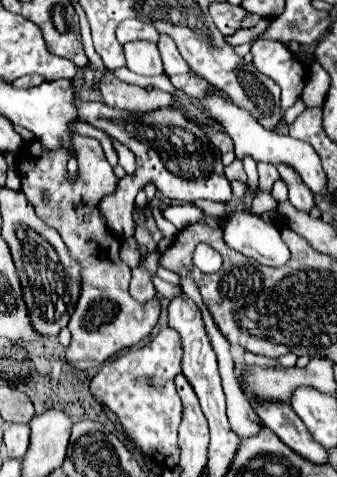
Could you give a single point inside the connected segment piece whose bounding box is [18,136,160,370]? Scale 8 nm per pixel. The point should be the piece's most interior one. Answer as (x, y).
(107, 319)

